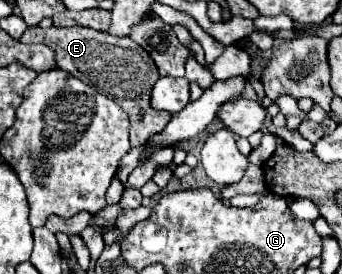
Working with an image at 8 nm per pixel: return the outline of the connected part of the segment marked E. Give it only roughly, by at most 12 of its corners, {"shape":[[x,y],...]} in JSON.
{"shape":[[27,28],[59,68],[129,114],[131,146],[171,120],[149,104],[159,72],[131,38]]}

